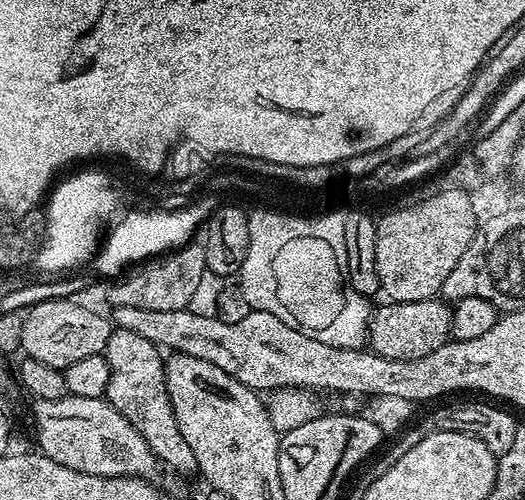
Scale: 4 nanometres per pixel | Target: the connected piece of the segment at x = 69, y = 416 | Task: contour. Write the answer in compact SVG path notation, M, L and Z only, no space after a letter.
M70 395L61 399L48 401L35 401L35 441L38 452L44 453L49 459L57 459L57 463L65 463L65 467L73 467L73 471L85 471L89 475L105 475L106 477L141 477L154 478L157 459L145 443L145 439L103 397L72 397Z

